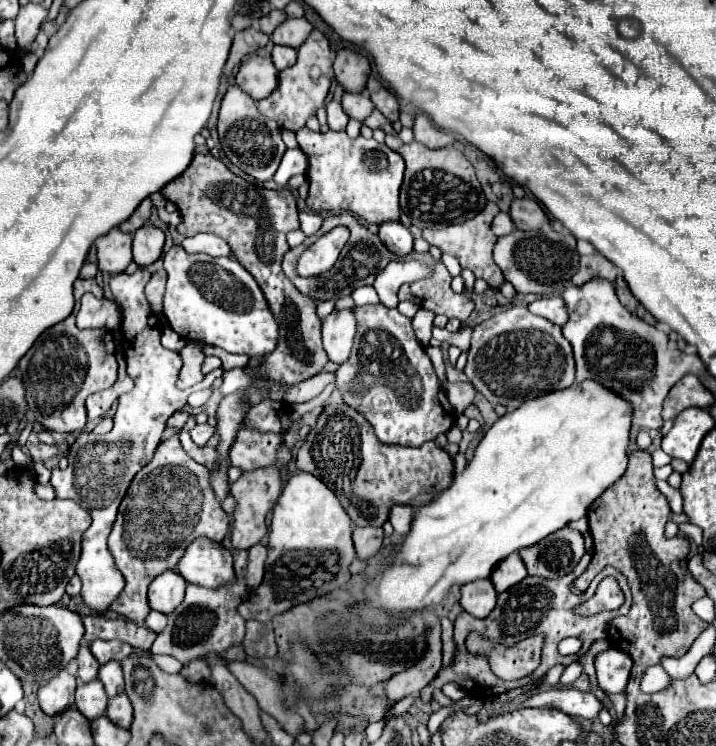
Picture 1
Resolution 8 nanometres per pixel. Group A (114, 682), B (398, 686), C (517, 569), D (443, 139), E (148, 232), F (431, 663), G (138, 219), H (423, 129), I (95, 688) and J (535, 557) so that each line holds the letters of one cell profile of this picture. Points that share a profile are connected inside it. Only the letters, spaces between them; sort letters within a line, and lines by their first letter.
A
B F
C
D H
E
G
I
J

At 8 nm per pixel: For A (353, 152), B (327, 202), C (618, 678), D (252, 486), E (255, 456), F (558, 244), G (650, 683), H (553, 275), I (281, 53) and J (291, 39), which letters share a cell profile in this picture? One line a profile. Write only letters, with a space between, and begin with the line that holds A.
A B
C
D
E
F H
G
I
J

